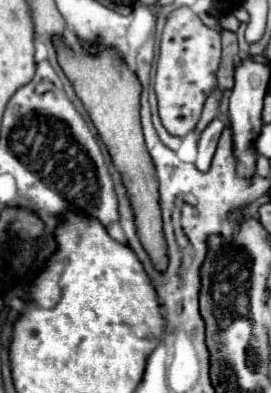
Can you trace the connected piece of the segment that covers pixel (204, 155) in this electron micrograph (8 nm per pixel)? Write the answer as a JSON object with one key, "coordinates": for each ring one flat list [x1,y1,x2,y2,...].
{"coordinates":[[215,118,215,120,203,130,201,140,199,140,199,156,197,156,197,160,195,160,195,166,197,166,199,170,203,170,203,172,209,170,211,160,213,160,213,154,215,154,215,148,217,148,217,140,219,140,223,128,225,128,225,122,219,120,219,118]]}

